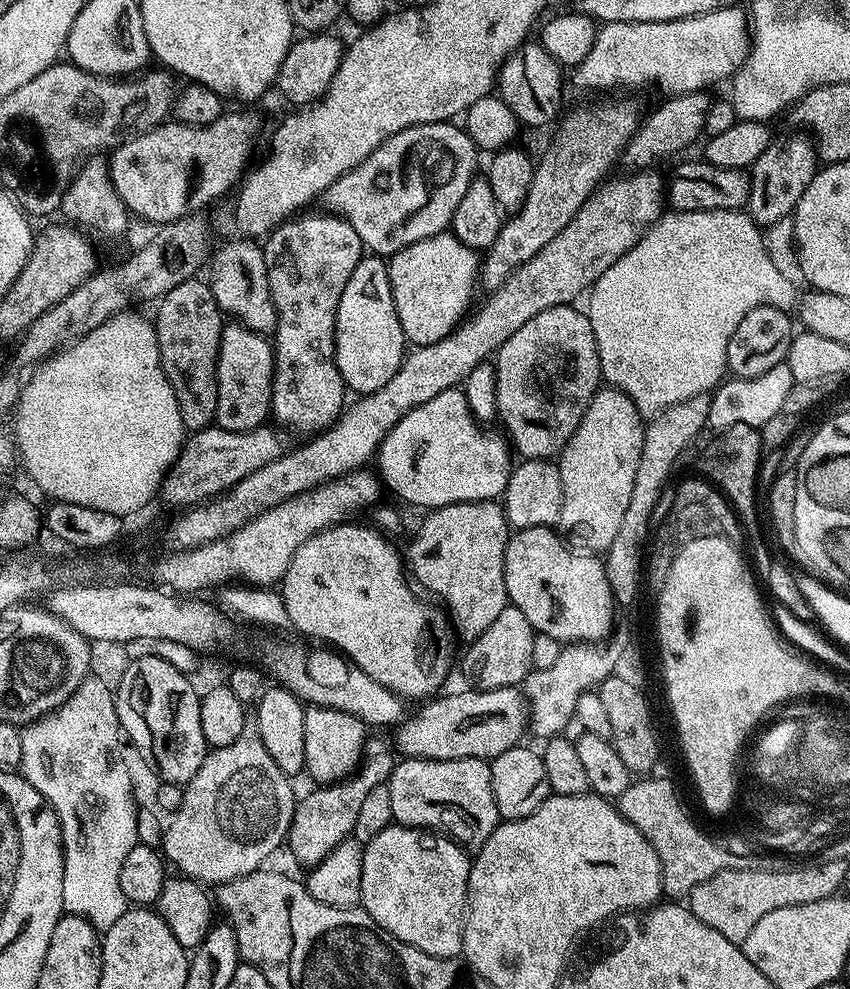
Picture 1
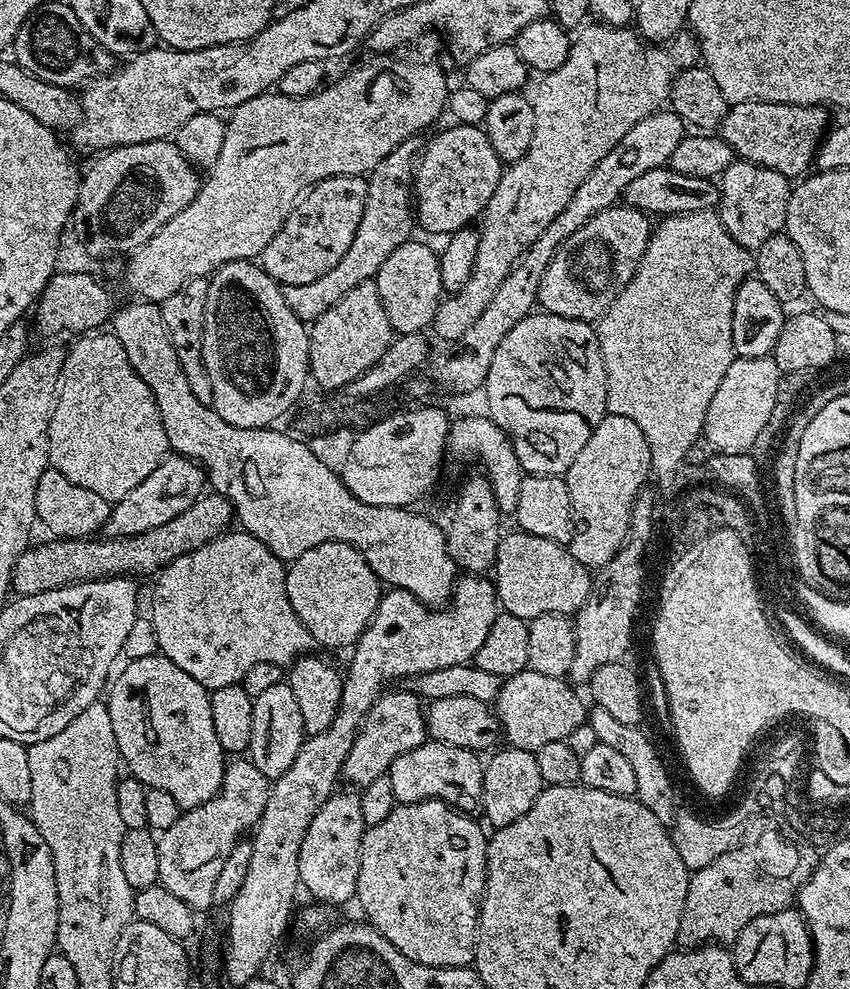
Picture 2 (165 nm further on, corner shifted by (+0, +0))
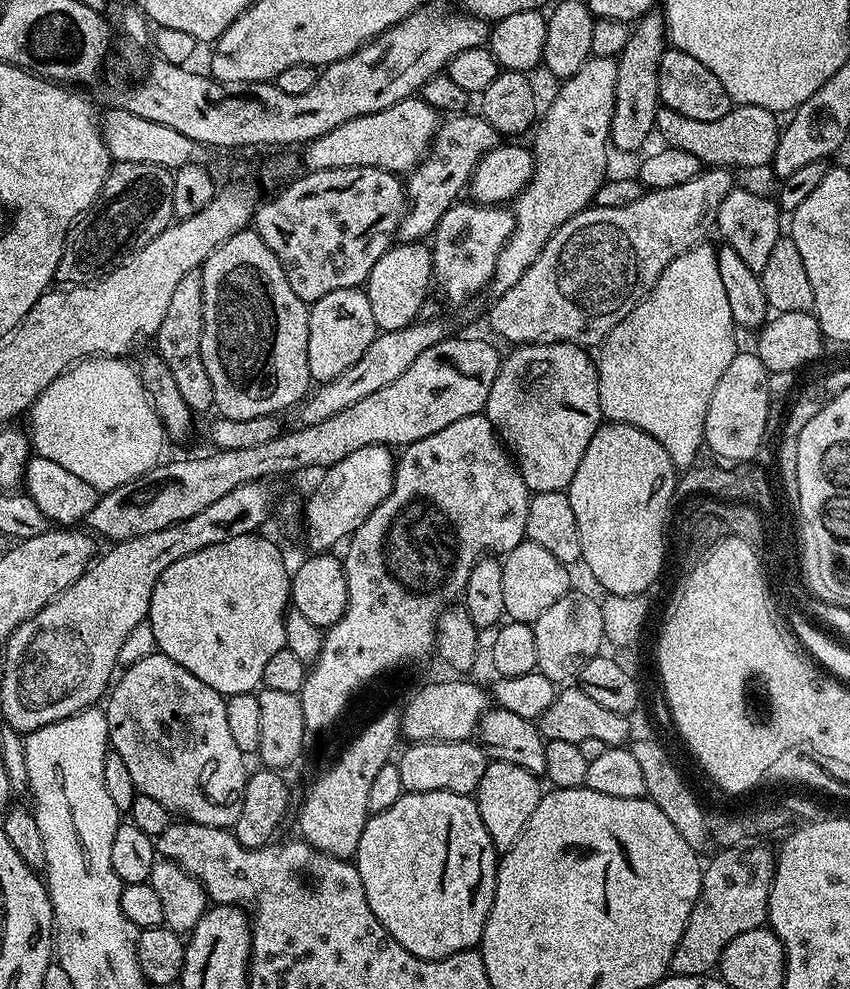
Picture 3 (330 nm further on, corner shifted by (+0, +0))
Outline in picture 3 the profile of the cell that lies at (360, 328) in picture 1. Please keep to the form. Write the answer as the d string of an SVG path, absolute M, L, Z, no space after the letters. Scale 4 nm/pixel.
M338 287L330 294L311 301L308 309L308 365L313 381L333 380L338 378L338 374L350 370L378 335L367 291L360 289L359 292L356 288L347 287Z

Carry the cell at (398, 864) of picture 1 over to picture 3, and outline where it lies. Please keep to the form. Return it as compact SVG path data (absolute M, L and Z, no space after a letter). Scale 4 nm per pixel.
M405 792L385 812L373 812L354 857L374 918L410 954L441 960L480 943L496 889L498 853L471 795Z

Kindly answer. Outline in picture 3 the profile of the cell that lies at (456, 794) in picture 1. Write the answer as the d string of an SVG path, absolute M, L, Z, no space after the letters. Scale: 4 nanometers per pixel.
M472 740L462 742L426 742L425 744L409 743L404 753L398 756L402 786L405 792L457 792L463 796L475 793L478 782L482 782L482 774L489 764L489 759L484 755L484 749L479 743Z

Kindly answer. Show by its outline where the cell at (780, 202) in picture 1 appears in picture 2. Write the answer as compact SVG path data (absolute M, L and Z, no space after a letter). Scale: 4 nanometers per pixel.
M737 158L719 177L720 203L718 215L722 226L738 242L749 250L755 250L774 234L785 231L784 223L788 213L788 203L792 197L793 185L789 177L778 174L778 170L758 166L749 160Z

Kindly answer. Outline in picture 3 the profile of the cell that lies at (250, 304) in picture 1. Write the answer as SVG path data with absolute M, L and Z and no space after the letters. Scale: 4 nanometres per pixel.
M452 114L448 120L436 129L436 139L433 140L430 154L421 160L418 167L412 169L406 176L406 200L410 207L405 211L400 223L399 239L404 242L420 242L435 233L438 222L446 210L461 199L460 191L467 189L472 178L472 171L478 162L488 152L501 143L499 132L486 122L479 114Z

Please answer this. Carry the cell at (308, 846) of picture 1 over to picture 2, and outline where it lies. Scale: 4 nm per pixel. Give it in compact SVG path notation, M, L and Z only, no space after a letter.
M403 690L385 691L376 699L374 706L364 717L360 731L356 733L354 746L350 748L350 754L346 756L344 763L343 779L357 786L374 782L374 778L387 773L394 758L422 746L427 739L428 717L421 697Z

